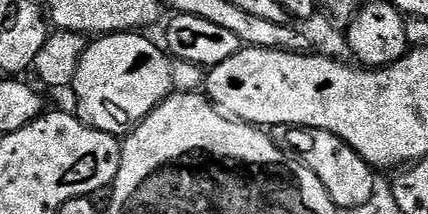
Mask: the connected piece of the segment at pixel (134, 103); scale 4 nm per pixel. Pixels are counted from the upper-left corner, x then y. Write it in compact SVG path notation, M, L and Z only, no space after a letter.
M140 31L111 32L88 45L79 62L79 70L75 74L71 85L71 92L77 95L76 115L80 116L84 124L90 124L95 130L103 130L118 138L124 137L133 131L137 124L153 108L158 108L164 100L174 91L173 65L166 49L160 43L152 44L148 35Z

